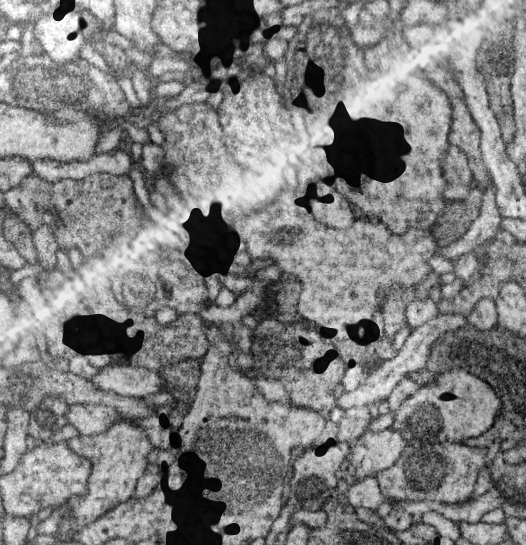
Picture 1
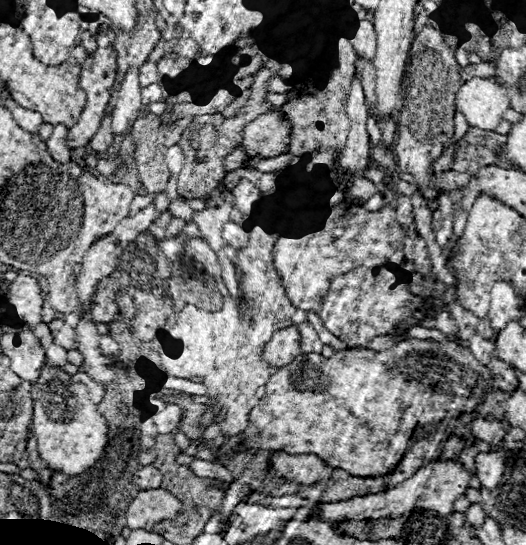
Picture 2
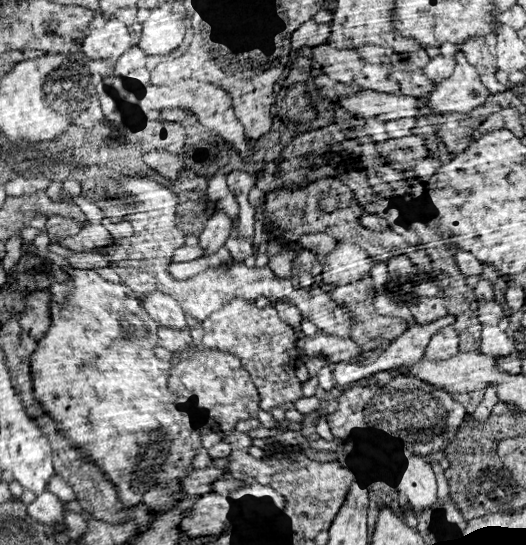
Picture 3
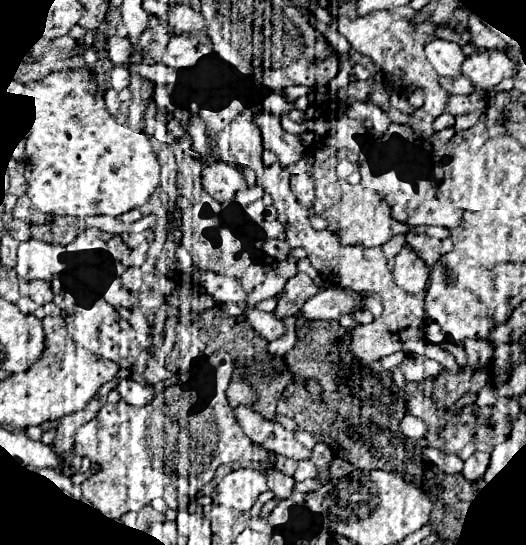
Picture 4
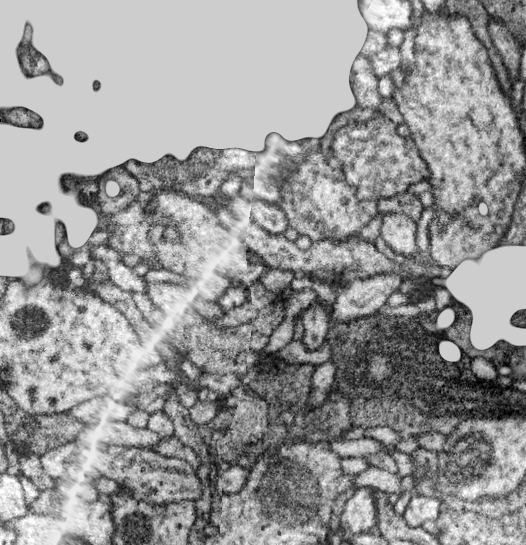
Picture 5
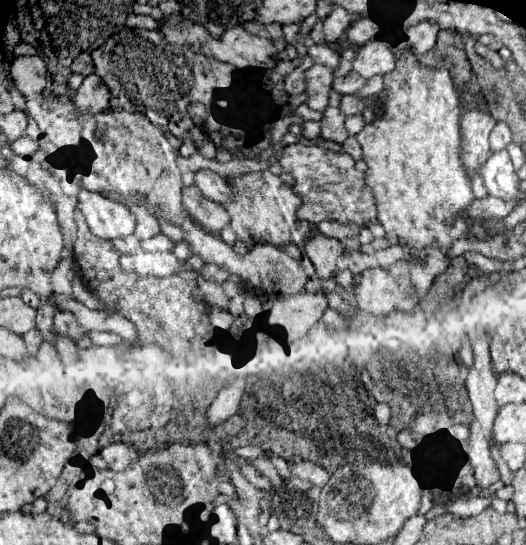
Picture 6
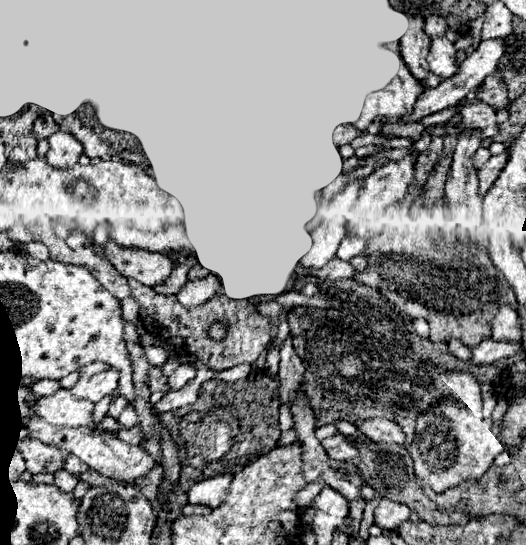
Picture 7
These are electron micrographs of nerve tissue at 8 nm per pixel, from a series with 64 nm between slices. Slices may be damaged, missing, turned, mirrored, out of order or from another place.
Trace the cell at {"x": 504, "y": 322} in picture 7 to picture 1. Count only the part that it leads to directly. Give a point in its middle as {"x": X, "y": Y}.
{"x": 484, "y": 317}

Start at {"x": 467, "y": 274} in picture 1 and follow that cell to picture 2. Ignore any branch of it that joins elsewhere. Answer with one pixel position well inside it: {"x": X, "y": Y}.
{"x": 202, "y": 468}

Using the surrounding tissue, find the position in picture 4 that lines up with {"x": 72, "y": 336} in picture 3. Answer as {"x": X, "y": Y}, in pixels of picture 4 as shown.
{"x": 511, "y": 286}

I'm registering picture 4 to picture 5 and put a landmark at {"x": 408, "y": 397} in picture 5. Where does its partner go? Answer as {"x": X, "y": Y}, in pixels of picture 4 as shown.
{"x": 335, "y": 412}

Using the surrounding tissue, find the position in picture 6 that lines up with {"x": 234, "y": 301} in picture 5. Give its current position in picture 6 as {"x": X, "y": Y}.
{"x": 165, "y": 250}

